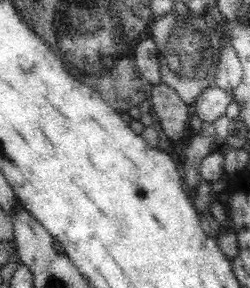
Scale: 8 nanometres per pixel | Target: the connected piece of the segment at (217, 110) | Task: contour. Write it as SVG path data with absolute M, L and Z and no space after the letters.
M209 86L203 93L200 93L194 101L194 114L205 123L212 123L221 115L225 114L225 109L233 101L234 91L223 91L217 86Z

